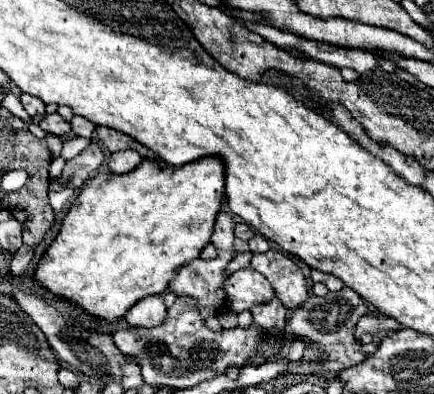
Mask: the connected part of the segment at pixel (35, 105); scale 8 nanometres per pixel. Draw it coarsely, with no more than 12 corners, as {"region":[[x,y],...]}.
{"region":[[21,93],[25,111],[31,117],[45,115],[45,103],[29,93]]}

